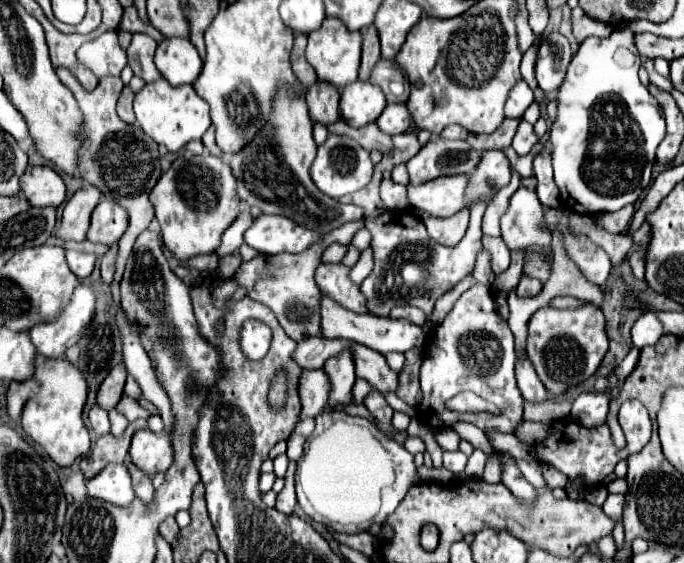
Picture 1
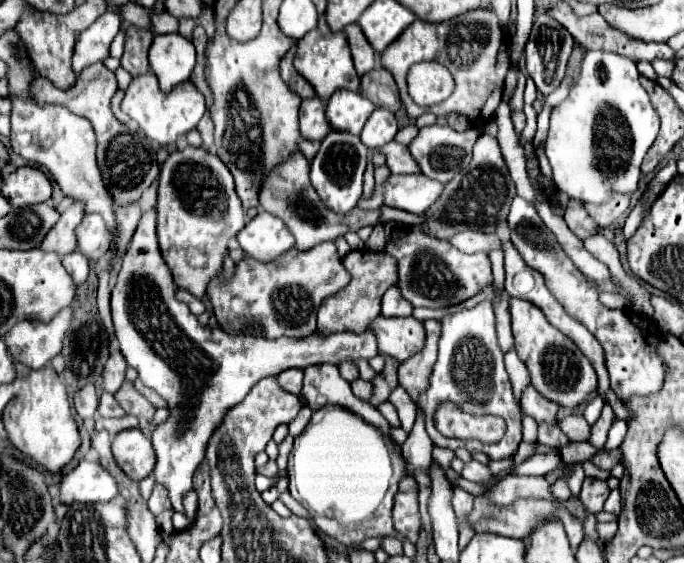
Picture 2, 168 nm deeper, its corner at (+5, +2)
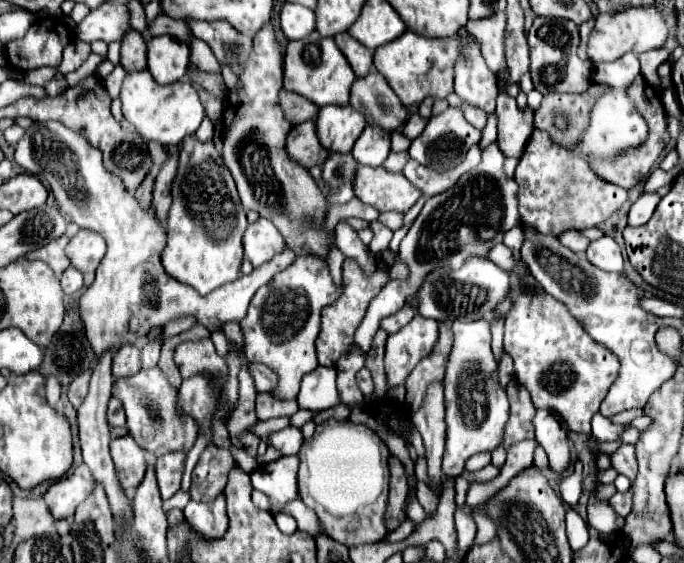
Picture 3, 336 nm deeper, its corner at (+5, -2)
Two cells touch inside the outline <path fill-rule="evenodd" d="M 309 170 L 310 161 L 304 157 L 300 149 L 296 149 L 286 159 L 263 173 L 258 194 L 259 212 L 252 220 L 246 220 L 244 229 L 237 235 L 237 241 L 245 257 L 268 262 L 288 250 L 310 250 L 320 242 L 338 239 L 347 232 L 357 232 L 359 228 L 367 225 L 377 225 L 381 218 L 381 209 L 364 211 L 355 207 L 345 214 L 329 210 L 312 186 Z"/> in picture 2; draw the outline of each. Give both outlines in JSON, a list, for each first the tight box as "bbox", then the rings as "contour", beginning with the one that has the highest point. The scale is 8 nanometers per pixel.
[{"bbox":[258,149,381,251],"contour":[[[300,149],[292,151],[286,159],[275,164],[272,169],[263,173],[261,187],[258,194],[259,210],[274,214],[284,221],[288,230],[295,238],[293,249],[301,251],[310,250],[320,242],[338,239],[347,232],[357,232],[359,228],[370,225],[374,227],[381,218],[381,209],[364,211],[360,208],[352,208],[350,212],[338,214],[329,210],[324,205],[320,196],[316,193],[309,178],[310,161]]]},{"bbox":[237,210,295,262],"contour":[[[259,210],[255,218],[246,220],[244,229],[240,230],[237,235],[239,246],[245,253],[245,257],[251,257],[261,262],[268,262],[279,257],[282,253],[293,249],[295,238],[288,230],[284,221],[274,214]]]}]

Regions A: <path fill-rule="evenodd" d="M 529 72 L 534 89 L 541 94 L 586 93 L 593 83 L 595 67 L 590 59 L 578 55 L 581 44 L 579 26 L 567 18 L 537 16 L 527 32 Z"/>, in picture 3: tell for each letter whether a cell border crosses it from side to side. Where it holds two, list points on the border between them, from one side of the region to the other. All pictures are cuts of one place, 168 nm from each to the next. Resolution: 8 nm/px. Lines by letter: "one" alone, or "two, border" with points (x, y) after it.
A: one

